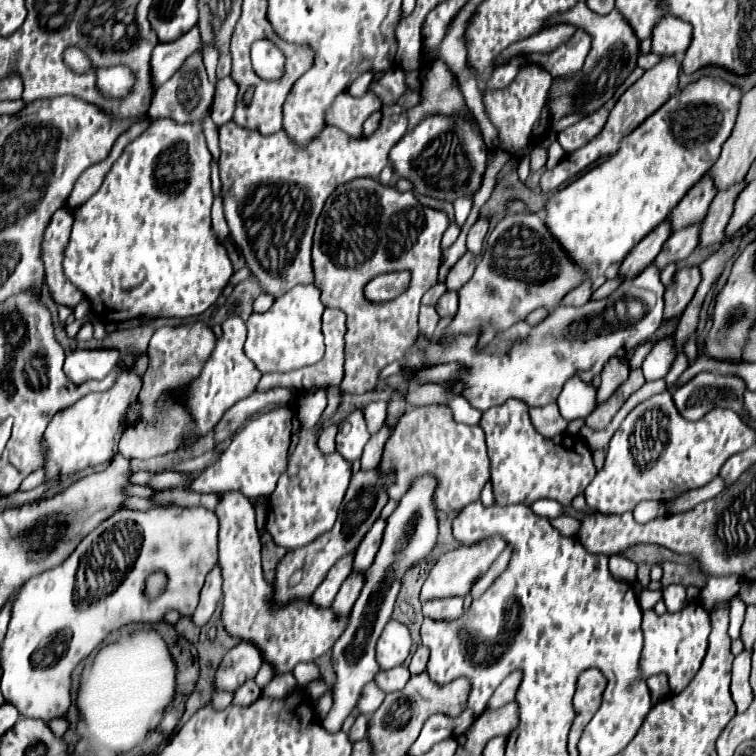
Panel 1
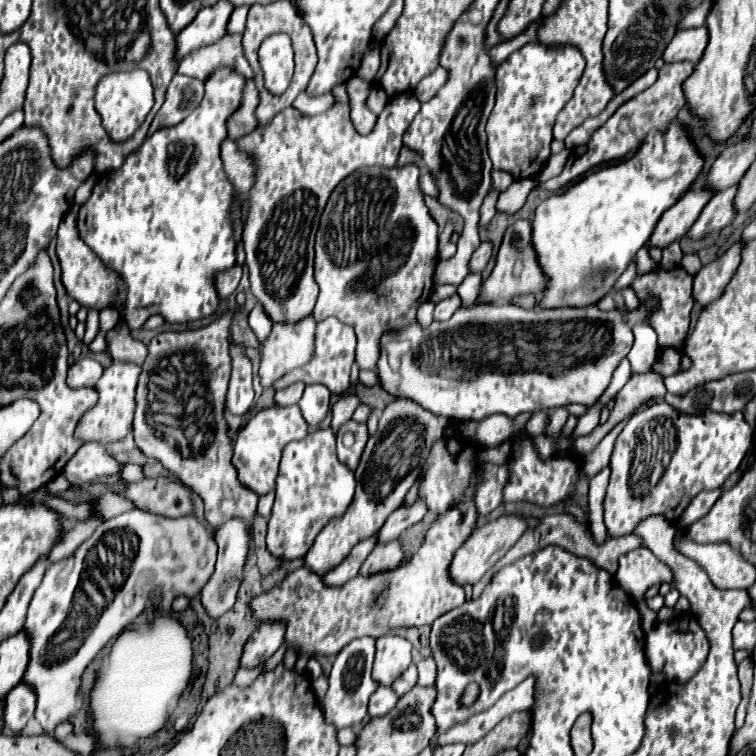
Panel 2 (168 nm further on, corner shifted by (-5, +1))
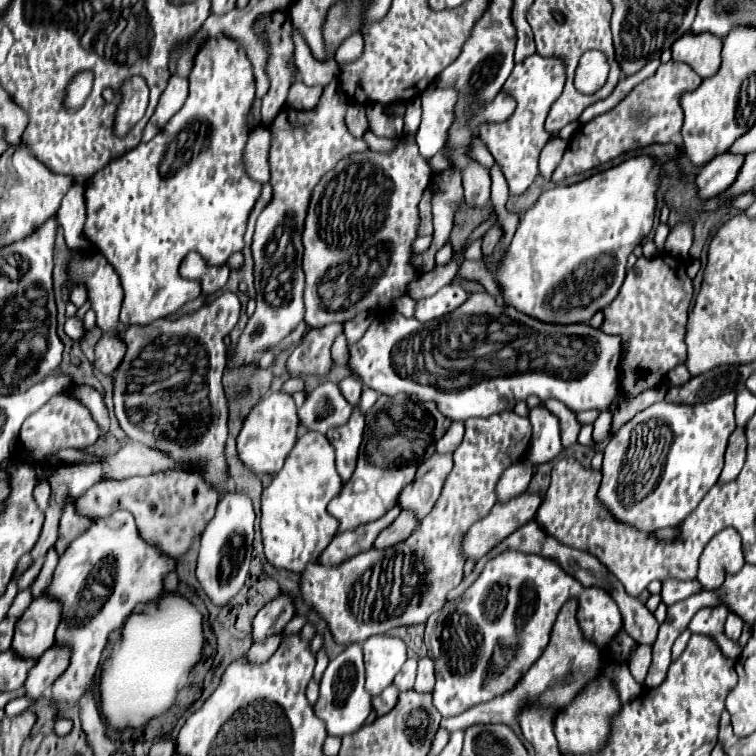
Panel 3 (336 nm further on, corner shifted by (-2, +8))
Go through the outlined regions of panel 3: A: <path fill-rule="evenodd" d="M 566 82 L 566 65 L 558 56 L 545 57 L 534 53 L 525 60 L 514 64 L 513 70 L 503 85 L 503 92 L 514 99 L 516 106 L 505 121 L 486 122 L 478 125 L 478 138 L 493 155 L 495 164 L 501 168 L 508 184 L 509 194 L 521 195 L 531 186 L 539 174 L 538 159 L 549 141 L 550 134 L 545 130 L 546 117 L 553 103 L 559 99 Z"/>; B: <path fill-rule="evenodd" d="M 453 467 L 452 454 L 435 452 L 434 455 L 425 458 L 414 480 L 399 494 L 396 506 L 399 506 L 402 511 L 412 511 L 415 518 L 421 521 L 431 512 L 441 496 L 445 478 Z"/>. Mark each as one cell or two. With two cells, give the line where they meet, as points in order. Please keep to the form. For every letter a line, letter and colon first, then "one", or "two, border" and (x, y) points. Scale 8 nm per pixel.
A: one
B: one

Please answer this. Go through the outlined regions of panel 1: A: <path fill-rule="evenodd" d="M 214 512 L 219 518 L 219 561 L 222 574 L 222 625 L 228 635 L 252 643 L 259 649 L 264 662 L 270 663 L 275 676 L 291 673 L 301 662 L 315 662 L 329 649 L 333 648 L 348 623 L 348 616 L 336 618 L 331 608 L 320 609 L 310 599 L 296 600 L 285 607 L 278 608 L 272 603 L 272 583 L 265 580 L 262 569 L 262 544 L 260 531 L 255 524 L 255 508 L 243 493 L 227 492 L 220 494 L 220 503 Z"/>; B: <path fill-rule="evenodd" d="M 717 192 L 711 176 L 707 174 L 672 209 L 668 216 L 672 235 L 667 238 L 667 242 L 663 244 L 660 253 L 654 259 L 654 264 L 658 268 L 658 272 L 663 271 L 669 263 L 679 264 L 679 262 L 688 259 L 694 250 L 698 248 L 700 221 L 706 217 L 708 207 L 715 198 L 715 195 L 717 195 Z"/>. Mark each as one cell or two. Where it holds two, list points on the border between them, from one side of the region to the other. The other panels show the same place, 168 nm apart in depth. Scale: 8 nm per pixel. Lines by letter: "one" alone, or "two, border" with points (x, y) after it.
A: one
B: two, border (699, 224), (691, 223), (672, 232)

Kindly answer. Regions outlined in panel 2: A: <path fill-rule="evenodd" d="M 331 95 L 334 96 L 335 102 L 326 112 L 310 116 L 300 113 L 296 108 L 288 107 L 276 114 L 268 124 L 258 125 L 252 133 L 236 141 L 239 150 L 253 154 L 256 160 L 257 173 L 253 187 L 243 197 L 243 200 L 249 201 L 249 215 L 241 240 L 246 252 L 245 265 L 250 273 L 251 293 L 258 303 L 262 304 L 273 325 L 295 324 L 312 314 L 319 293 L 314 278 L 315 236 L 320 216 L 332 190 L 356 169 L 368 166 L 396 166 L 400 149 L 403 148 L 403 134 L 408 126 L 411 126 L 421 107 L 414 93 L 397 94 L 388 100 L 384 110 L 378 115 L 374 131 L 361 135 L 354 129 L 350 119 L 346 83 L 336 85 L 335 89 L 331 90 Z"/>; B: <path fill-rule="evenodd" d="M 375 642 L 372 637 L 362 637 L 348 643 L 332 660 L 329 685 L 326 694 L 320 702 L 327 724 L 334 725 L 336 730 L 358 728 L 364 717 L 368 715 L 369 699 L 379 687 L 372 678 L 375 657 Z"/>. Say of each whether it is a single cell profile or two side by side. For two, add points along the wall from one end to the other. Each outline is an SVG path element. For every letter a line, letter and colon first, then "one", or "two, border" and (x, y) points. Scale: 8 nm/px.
A: one
B: one

